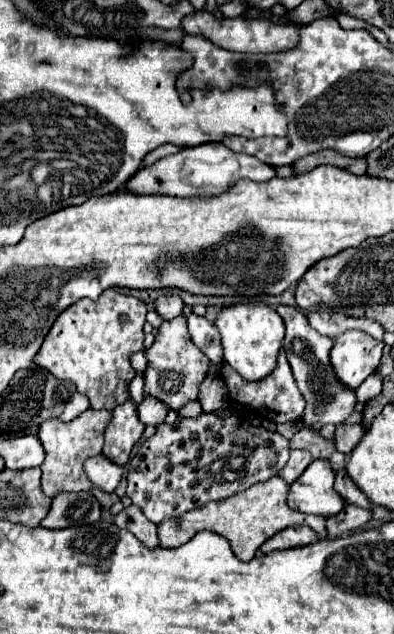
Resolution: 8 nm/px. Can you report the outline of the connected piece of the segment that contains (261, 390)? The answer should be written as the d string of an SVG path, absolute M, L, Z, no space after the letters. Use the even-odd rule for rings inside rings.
M282 349L278 353L278 365L276 369L266 377L266 379L260 379L258 383L250 383L246 379L242 379L228 363L222 365L222 371L220 371L220 377L228 389L228 395L232 401L238 401L250 409L256 409L260 411L264 417L268 417L270 421L274 423L290 423L290 421L300 421L302 415L304 415L304 399L302 399L302 393L298 391L296 387L296 381L294 381L294 375L292 375L292 369L288 365L288 359L286 359L286 351Z

